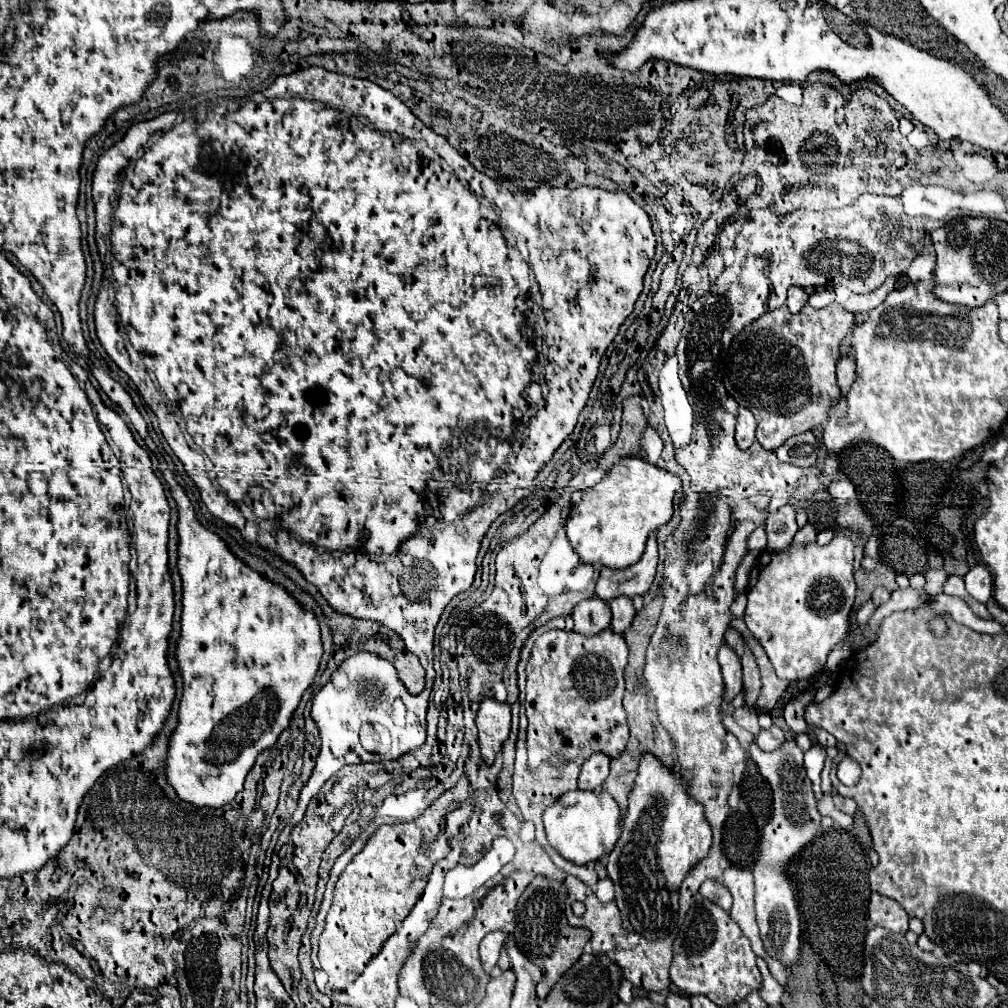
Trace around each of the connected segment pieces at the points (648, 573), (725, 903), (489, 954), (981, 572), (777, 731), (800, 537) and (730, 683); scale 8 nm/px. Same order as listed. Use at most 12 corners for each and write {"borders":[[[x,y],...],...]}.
{"borders":[[[656,535],[642,559],[626,569],[602,567],[602,601],[644,595],[658,565]],[[704,881],[700,895],[724,911],[730,911],[732,897],[716,881]],[[492,931],[480,941],[480,963],[488,975],[506,935]],[[982,563],[966,573],[966,591],[986,603],[992,597],[992,575]],[[776,725],[762,729],[756,743],[774,751],[784,743],[784,731]],[[806,523],[796,535],[796,545],[816,541],[816,527]],[[728,645],[718,651],[724,701],[742,691],[742,665]]]}

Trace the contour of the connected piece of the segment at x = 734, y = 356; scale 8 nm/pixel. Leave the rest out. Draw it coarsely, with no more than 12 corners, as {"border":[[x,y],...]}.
{"border":[[780,307],[732,339],[724,385],[774,451],[828,421],[854,313]]}

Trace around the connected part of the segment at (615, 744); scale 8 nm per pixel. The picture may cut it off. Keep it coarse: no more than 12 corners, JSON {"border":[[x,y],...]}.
{"border":[[546,631],[526,665],[528,771],[618,757],[628,645]]}

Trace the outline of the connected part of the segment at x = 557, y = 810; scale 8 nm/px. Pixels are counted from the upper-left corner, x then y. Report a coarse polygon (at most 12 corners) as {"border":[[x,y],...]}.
{"border":[[568,791],[544,813],[548,843],[586,865],[612,851],[620,811],[604,791]]}

